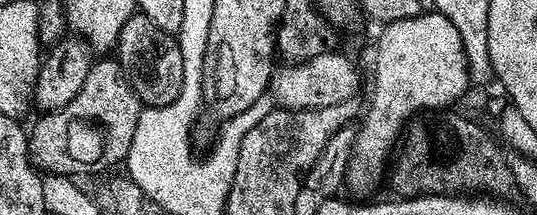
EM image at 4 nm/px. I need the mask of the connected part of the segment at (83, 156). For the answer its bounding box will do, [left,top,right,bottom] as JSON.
[28,57,143,176]

